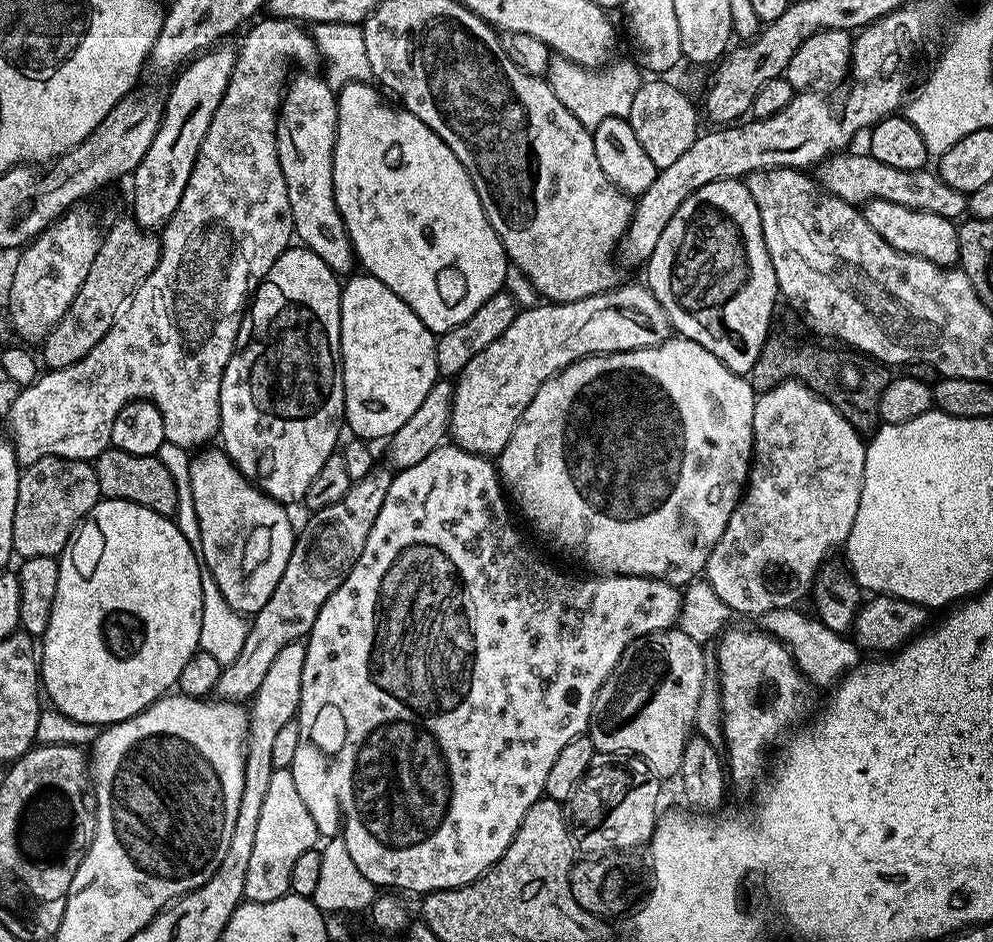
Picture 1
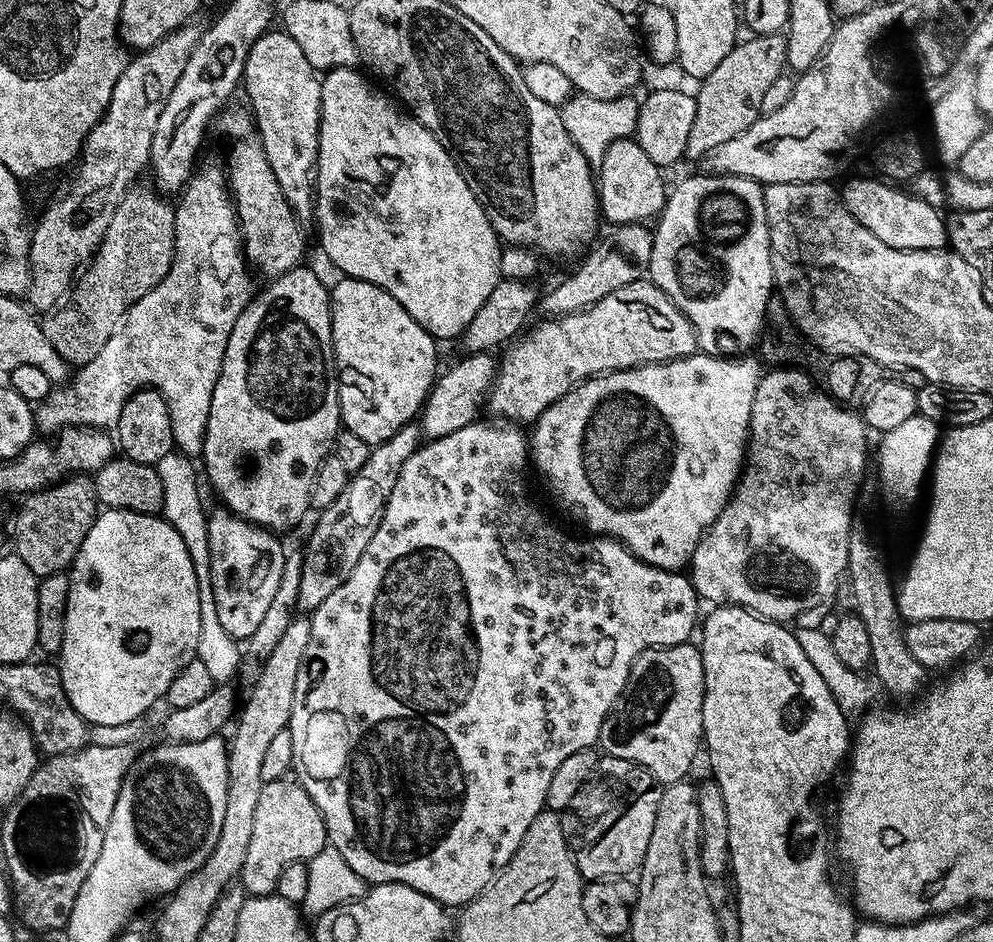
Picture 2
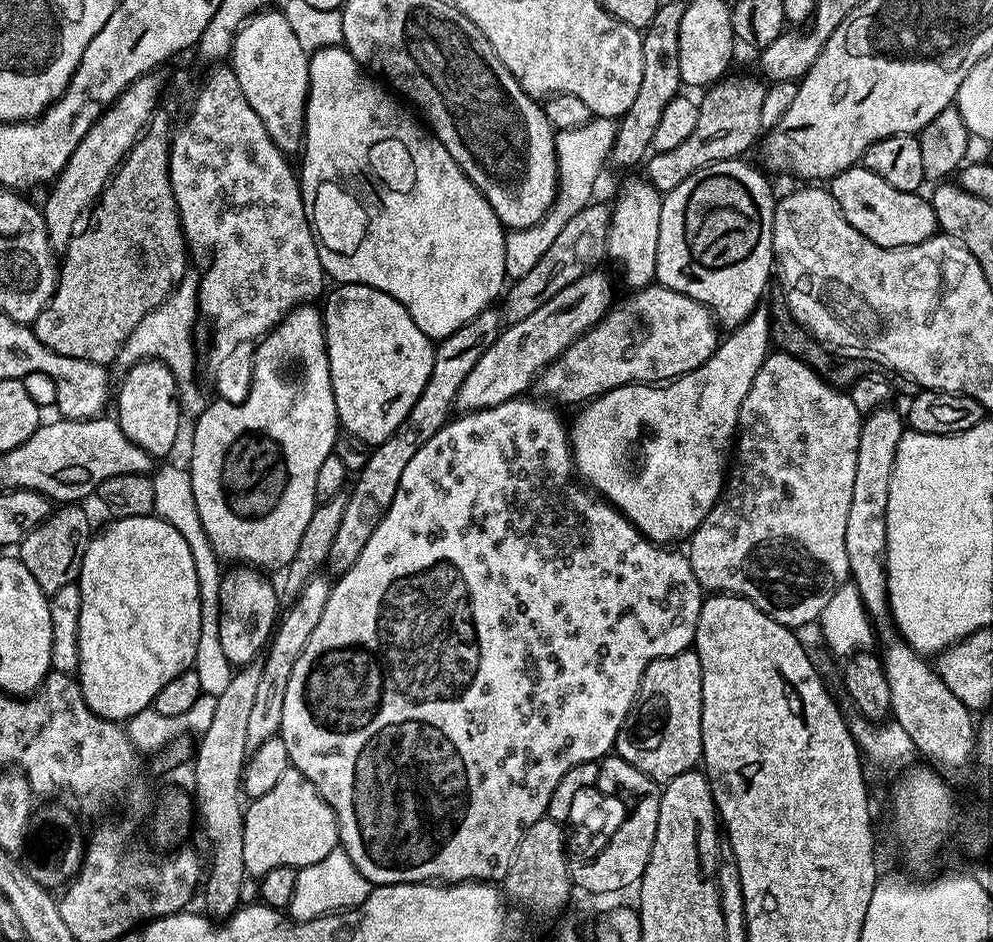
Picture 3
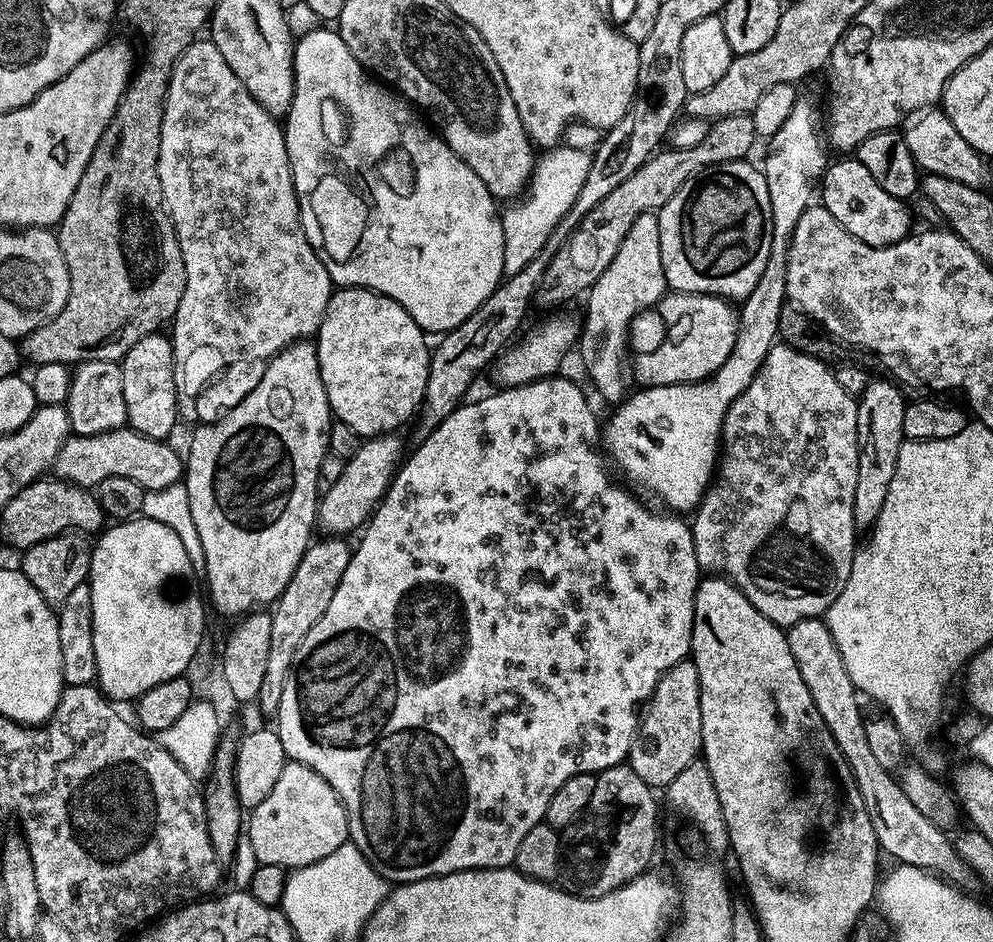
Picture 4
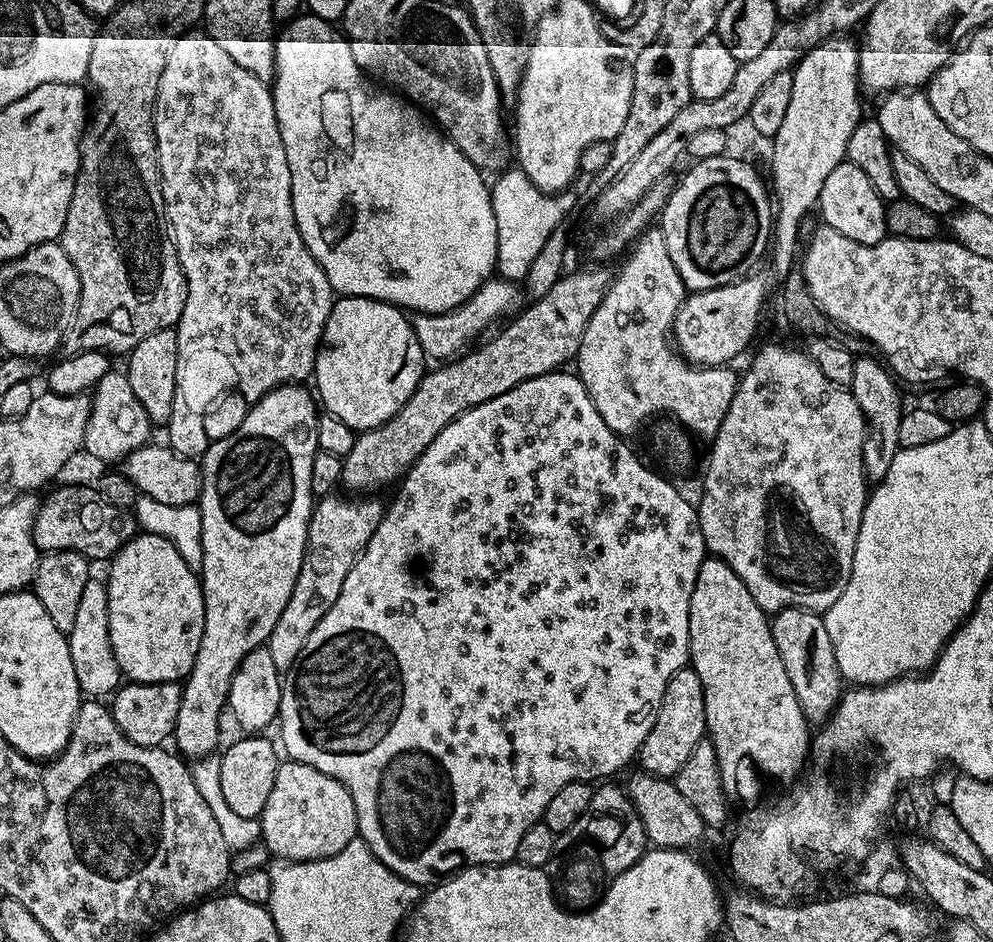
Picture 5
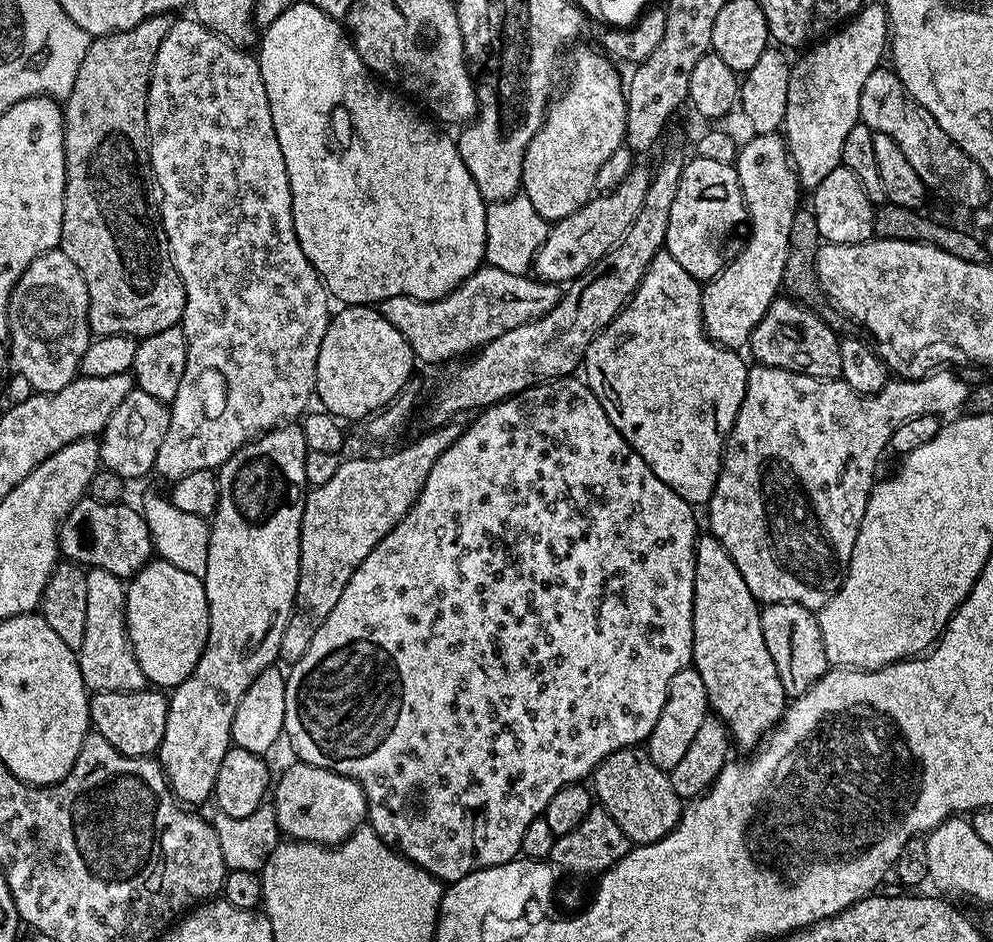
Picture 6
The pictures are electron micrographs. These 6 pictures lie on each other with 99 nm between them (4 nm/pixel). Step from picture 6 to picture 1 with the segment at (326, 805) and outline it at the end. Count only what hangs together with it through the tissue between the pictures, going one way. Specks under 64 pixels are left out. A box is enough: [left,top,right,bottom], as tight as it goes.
[244,768,318,903]

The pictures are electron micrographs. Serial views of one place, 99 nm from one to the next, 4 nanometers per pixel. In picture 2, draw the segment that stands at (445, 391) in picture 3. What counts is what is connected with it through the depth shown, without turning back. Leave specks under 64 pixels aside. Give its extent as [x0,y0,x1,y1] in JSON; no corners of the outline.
[297,423,422,614]

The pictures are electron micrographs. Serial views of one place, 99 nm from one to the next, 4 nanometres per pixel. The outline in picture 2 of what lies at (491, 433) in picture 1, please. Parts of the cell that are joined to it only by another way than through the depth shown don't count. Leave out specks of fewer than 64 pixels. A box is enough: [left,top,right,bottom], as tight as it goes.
[486,278,698,425]

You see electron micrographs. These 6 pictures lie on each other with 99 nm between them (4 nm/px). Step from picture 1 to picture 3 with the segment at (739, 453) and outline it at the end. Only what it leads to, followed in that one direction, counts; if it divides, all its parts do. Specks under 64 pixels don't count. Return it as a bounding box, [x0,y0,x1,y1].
[570,310,772,546]

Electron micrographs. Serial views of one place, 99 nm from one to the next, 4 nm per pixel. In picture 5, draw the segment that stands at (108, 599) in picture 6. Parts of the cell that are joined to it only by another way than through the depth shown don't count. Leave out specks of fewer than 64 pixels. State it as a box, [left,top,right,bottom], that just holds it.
[66,578,122,698]

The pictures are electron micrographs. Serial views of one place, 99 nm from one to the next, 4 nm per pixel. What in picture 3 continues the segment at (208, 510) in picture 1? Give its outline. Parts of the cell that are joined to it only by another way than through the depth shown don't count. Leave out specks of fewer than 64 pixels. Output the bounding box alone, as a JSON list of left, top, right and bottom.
[218,566,278,666]

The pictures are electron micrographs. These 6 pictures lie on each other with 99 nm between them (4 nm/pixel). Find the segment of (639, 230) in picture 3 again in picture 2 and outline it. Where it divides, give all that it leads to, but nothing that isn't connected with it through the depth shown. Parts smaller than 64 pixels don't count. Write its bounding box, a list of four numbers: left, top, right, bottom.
[598,138,666,225]

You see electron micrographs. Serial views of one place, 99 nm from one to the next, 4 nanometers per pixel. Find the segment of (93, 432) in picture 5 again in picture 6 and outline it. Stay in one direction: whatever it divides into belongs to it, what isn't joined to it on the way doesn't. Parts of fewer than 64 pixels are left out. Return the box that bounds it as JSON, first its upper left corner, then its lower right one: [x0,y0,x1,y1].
[98,386,171,482]

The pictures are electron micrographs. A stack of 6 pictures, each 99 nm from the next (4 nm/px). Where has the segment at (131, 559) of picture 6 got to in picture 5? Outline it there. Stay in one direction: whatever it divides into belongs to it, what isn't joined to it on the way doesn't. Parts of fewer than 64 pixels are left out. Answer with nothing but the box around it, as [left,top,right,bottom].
[32,484,138,561]

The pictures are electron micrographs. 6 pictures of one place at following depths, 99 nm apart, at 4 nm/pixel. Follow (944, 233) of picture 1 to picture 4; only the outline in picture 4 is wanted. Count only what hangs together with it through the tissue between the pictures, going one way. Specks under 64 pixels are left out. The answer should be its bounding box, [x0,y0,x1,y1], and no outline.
[818,158,913,248]

